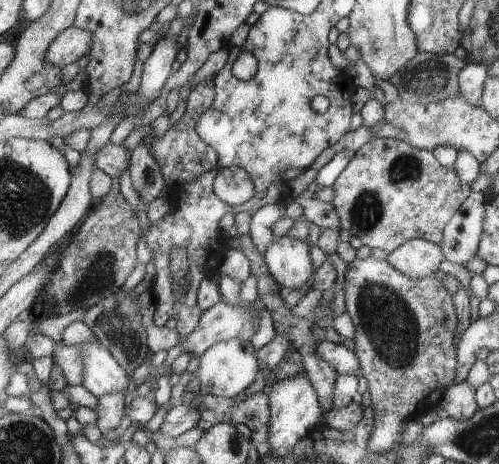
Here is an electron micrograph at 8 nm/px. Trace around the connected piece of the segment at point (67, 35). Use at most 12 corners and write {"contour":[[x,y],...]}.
{"contour":[[72,26],[45,57],[63,68],[87,56],[91,32]]}

